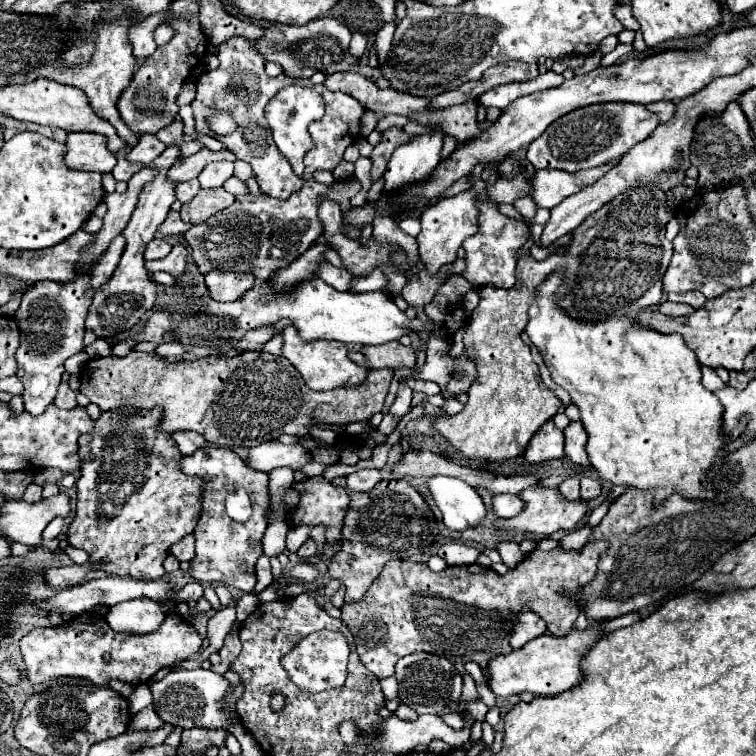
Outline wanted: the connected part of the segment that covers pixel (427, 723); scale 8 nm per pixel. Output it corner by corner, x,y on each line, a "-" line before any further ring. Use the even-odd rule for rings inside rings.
390,715
382,719
380,725
376,725
370,751
408,753
414,751
416,745
428,745
434,737
442,739
450,747
460,749
464,743
468,743
470,729
464,727
456,731
448,727
438,715
420,715
416,723
406,723
396,715

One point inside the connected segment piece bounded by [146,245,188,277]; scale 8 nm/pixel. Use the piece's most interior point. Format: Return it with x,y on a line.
175,263

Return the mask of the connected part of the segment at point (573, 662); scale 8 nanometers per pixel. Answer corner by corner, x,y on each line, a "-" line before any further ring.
590,623
586,631
572,629
564,637
544,633
542,637
526,643
526,647
522,649
514,649
508,655
496,655
486,667
488,687
498,697
512,697
522,691
530,691
534,695
558,695
566,689
572,689
584,677
580,663
584,659
584,653
588,653
588,649
592,649
600,639
600,625
602,623

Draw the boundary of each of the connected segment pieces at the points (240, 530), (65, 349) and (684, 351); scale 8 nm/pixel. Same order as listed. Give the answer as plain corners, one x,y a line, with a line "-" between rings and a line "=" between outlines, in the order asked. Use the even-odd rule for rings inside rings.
202,447
200,451
194,451
194,455
186,455
180,461
180,471
190,477
198,477
202,485
202,511
200,521
194,531
196,537
196,555
190,561
190,575
196,581
220,581
232,587
242,589
244,593
250,593
256,585
254,565
258,557
262,555
262,535
268,527
266,513
268,513
268,475
262,471
250,469
236,453
222,449
222,447
-
226,481
234,481
236,485
244,487
252,501
252,515
246,523
232,521
224,511
224,499
228,495
=
90,273
72,283
34,283
22,297
14,319
20,327
20,347
16,351
18,379
24,383
24,411
40,415
56,397
64,373
64,361
84,349
84,321
92,303
=
556,273
556,275
550,275
540,285
540,291
536,293
536,303
530,307
530,321
528,321
526,333
528,333
530,341
532,341
532,345
536,345
536,349
540,351
540,355
542,355
542,359
544,359
544,363
546,363
546,367
548,367
552,379
554,379
554,383
564,387
570,393
574,405
580,409
580,421
582,421
582,425
584,425
584,429
588,433
586,451
588,451
592,467
598,471
598,477
606,479
606,481
610,481
614,485
650,491
654,495
654,505
660,505
672,493
680,493
686,499
690,499
690,497
714,499
714,495
718,493
718,487
714,485
714,477
710,477
710,469
724,465
726,445
728,445
728,439
724,439
724,435
720,435
720,419
722,419
724,409
722,409
722,403
716,399
716,395
712,391
704,389
704,385
700,383
702,373
700,373
700,365
696,361
694,351
686,347
686,343
684,343
684,339
680,335
662,335
662,333
656,333
652,329
638,327
628,317
614,317
614,319
608,319
608,321
602,321
602,323
582,323
582,321
570,319
556,305
556,289
562,283
560,279
562,279
562,275

